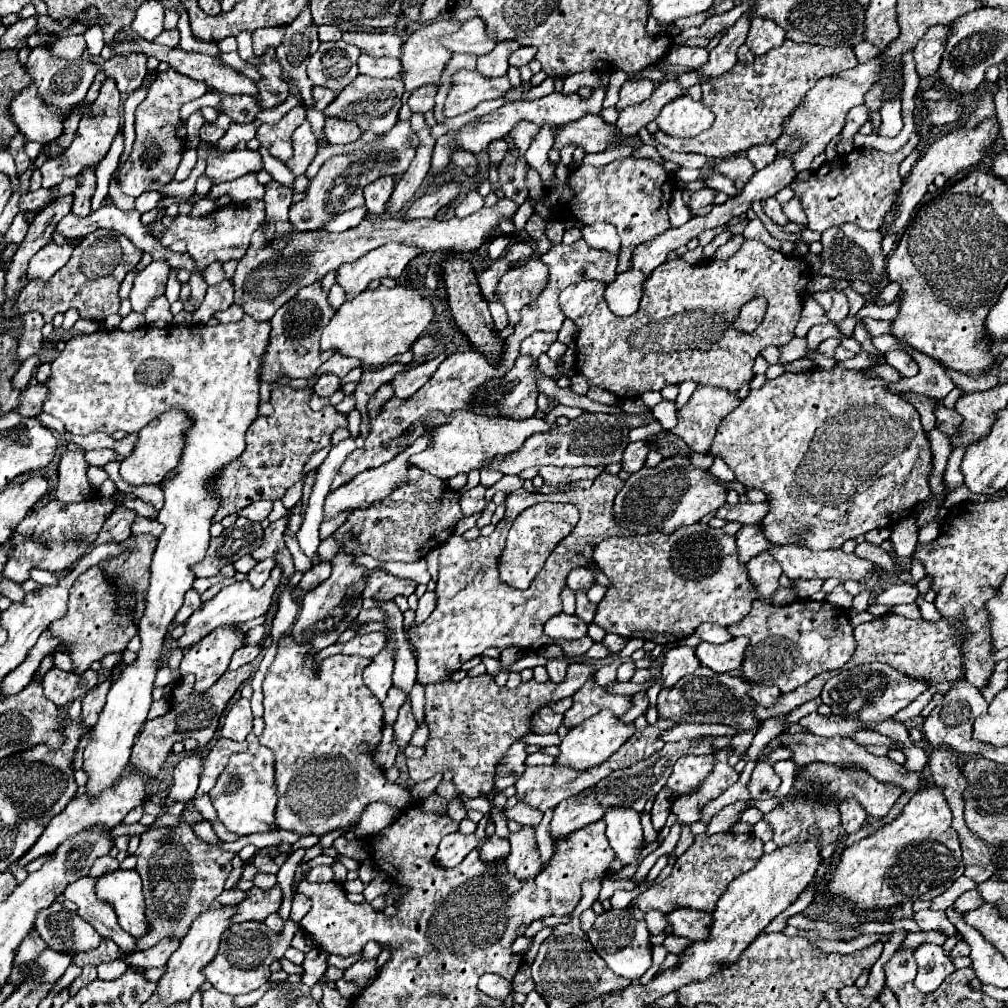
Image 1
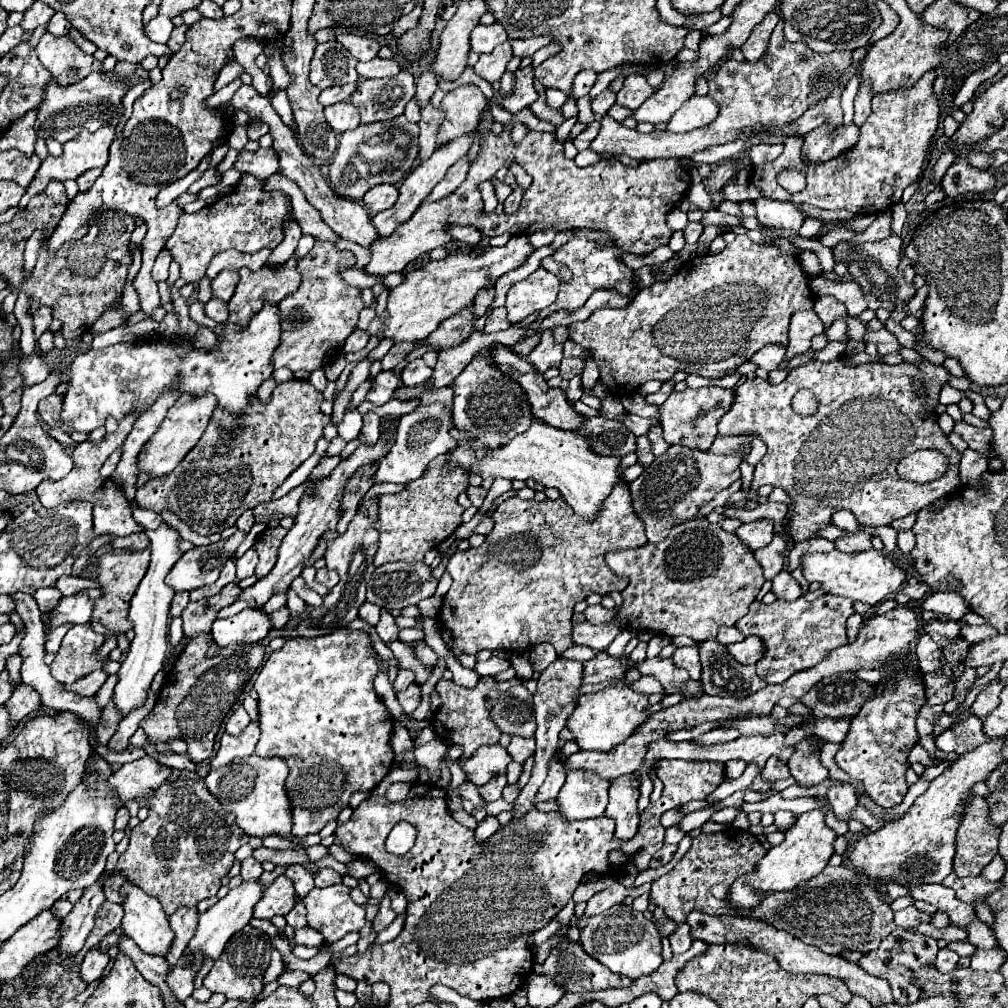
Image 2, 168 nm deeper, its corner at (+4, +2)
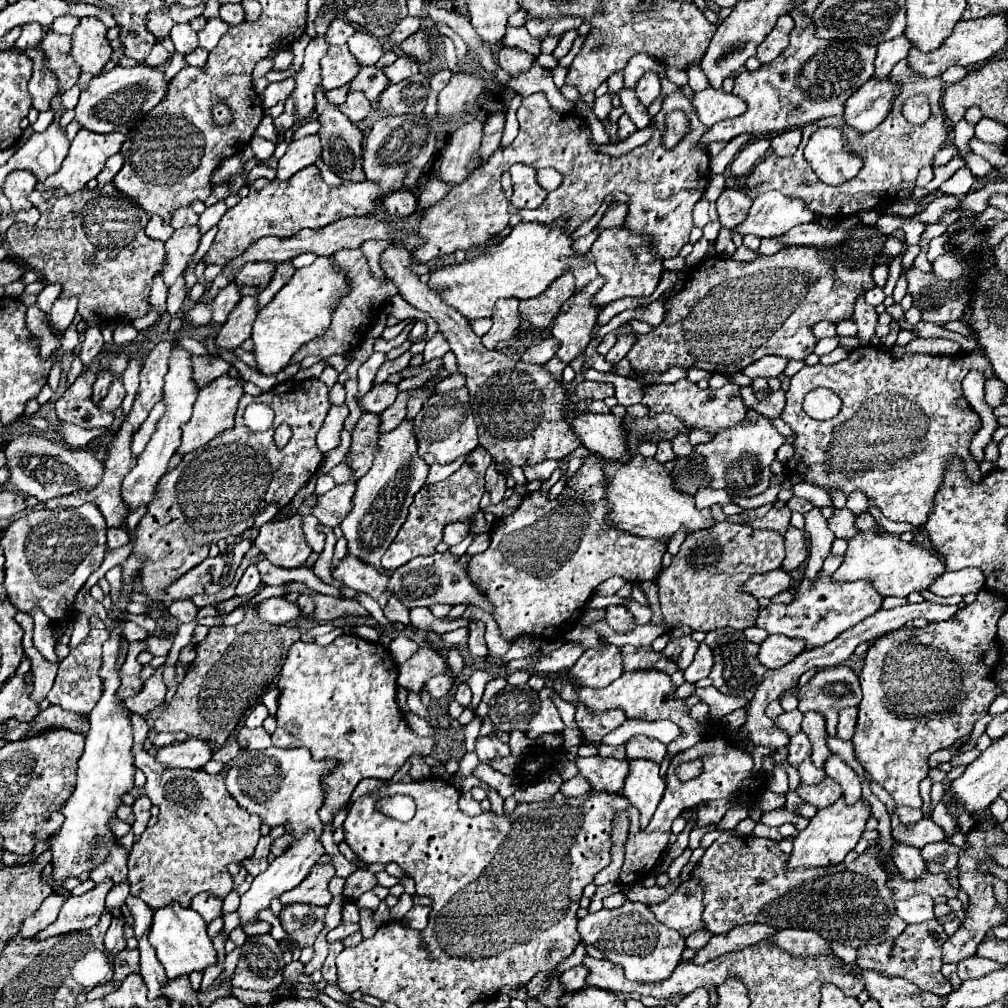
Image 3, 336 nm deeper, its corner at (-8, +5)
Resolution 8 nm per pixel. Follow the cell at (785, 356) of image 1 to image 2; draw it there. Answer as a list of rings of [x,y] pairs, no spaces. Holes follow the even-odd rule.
[[[766,345],[752,357],[752,361],[766,371],[774,371],[784,363],[786,351],[788,351],[788,345]]]

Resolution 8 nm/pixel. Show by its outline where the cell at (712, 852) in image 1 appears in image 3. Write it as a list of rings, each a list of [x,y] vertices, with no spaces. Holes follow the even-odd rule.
[[[722,832],[718,840],[706,850],[700,864],[692,872],[692,878],[702,880],[706,890],[704,894],[704,922],[712,934],[730,932],[734,926],[764,922],[780,928],[806,928],[818,932],[822,938],[832,938],[852,948],[860,948],[862,944],[880,944],[890,938],[896,938],[906,922],[898,918],[894,910],[892,890],[886,886],[886,872],[880,868],[876,858],[868,854],[860,854],[850,870],[846,864],[826,866],[826,868],[802,868],[802,870],[786,870],[786,854],[778,848],[778,842],[754,836],[732,836],[730,832]]]

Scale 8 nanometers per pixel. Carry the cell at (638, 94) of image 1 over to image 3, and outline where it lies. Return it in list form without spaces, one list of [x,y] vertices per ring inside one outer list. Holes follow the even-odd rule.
[[[646,72],[636,86],[636,96],[644,106],[650,106],[660,96],[660,78],[656,72]]]

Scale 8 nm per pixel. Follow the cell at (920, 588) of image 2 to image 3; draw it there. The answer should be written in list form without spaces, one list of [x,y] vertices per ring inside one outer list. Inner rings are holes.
[[[964,568],[960,572],[944,572],[932,586],[930,592],[936,596],[952,596],[952,594],[978,594],[986,584],[982,570],[978,568]]]

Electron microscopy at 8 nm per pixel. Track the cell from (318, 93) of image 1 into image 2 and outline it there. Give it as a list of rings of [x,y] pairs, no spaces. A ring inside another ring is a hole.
[[[346,85],[346,87],[330,87],[330,89],[324,89],[320,93],[320,103],[322,105],[334,105],[334,103],[340,103],[340,101],[346,101],[352,91],[356,89],[356,85]]]

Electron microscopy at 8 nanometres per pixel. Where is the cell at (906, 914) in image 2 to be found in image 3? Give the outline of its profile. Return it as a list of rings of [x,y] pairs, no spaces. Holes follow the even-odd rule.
[[[916,894],[916,896],[896,902],[896,912],[908,924],[926,922],[926,920],[934,918],[934,902],[928,894]]]

